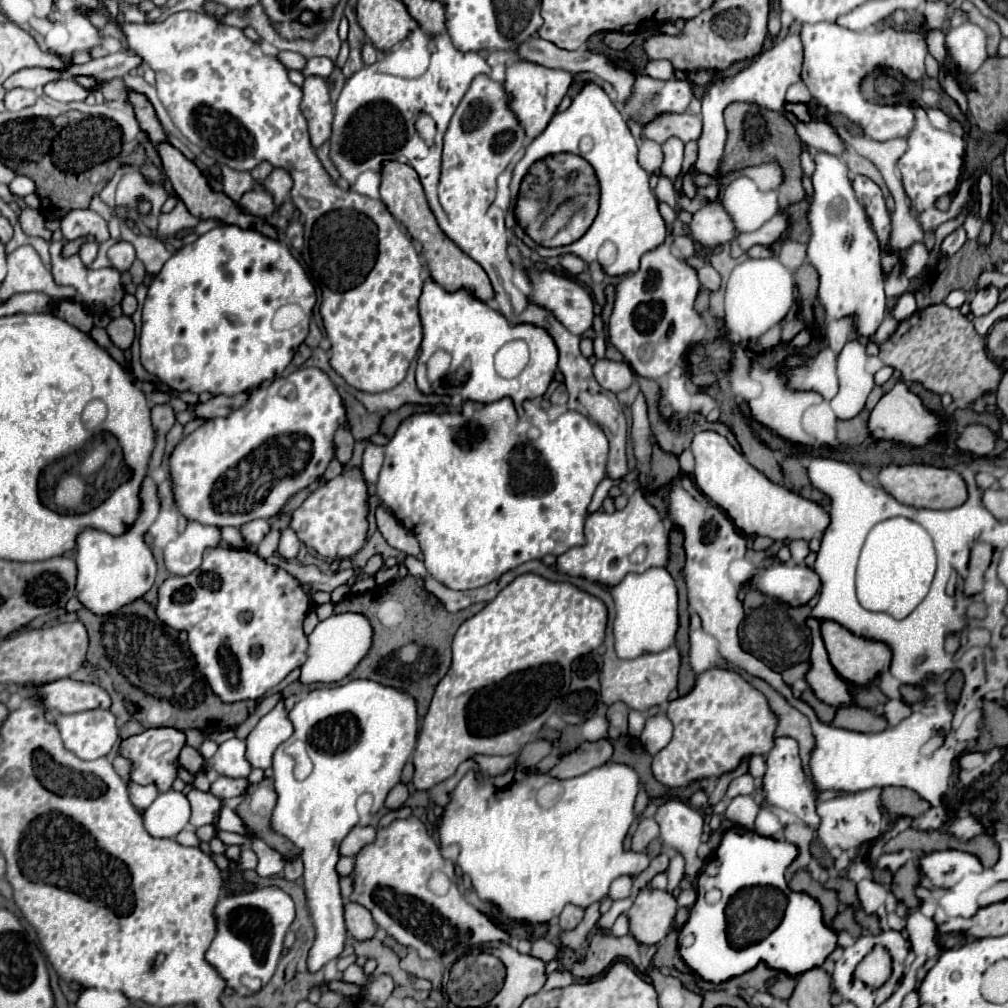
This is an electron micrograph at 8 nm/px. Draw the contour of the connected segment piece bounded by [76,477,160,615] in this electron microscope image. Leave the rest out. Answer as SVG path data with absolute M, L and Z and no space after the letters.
M152 477L142 481L140 489L140 513L134 525L126 529L126 533L114 537L110 533L86 527L76 537L76 565L78 565L78 583L76 583L76 597L78 601L90 609L92 613L114 613L122 605L140 599L156 579L156 561L146 545L144 535L148 533L150 525L158 517L160 503L156 495L156 483Z

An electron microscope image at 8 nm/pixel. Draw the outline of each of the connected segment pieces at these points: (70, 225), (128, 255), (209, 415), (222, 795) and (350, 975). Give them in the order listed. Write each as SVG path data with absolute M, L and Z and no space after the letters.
M74 209L60 220L60 229L66 240L74 240L80 236L92 235L98 243L108 241L108 225L106 221L90 211L90 209Z
M118 241L118 243L114 243L114 245L108 249L108 259L112 261L112 265L114 265L120 273L124 273L124 271L130 269L132 261L136 259L136 251L134 251L134 247L132 247L130 243Z
M238 393L238 395L216 395L206 403L198 403L194 407L194 417L196 419L214 419L214 417L226 417L232 409L238 409L248 401L248 393Z
M218 777L210 783L210 793L218 799L232 799L244 793L248 781L246 779L230 779L230 777Z
M356 963L350 965L346 971L344 971L344 981L346 983L356 983L356 985L364 985L368 981L368 977L364 975L362 967L358 967Z

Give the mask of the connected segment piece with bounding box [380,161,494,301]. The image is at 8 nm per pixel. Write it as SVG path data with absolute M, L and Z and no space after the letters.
M398 161L384 163L380 197L382 197L382 203L388 207L388 211L408 229L410 237L420 243L420 253L422 253L422 257L428 265L430 277L438 285L442 285L450 293L466 289L480 301L490 301L494 297L494 291L492 291L492 285L490 285L486 271L474 259L470 259L464 251L460 251L458 245L452 243L442 233L442 229L438 227L438 223L436 223L436 219L434 219L434 215L428 207L428 201L426 201L422 185L420 185L418 173L410 165L404 165L404 163L398 163Z

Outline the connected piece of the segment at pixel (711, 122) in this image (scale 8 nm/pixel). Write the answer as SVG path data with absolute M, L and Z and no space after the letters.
M786 35L780 43L776 43L772 49L764 51L758 55L758 61L754 61L750 67L742 69L734 77L714 77L704 93L702 99L702 123L704 123L704 133L698 141L700 153L698 161L694 165L696 171L708 173L714 177L720 177L718 173L718 163L722 159L724 151L724 141L726 141L726 127L724 127L724 109L734 103L734 101L744 101L750 105L758 105L760 109L768 111L782 111L784 109L784 95L786 89L792 83L800 81L800 71L802 71L802 43L798 35Z

